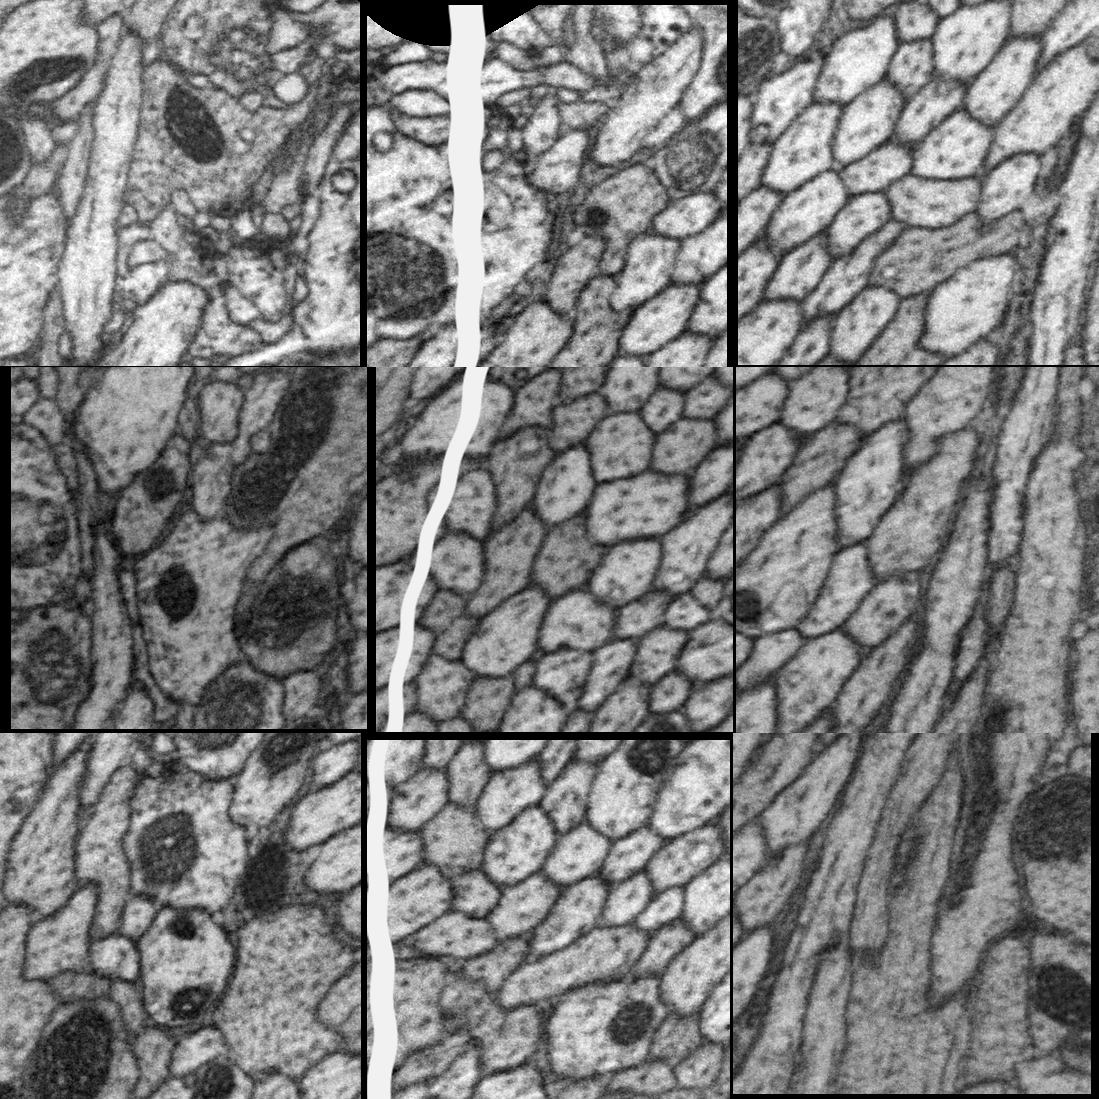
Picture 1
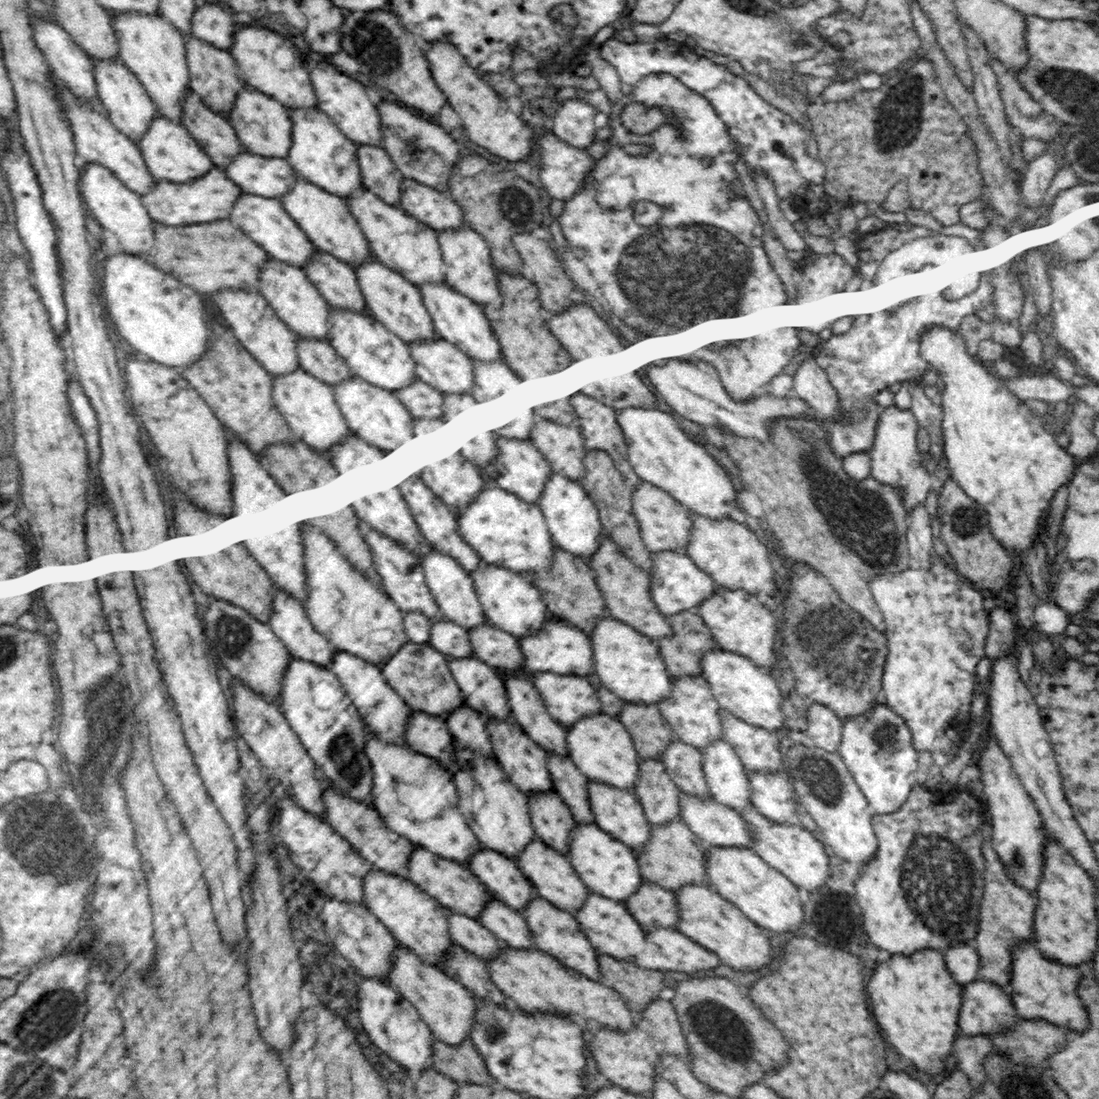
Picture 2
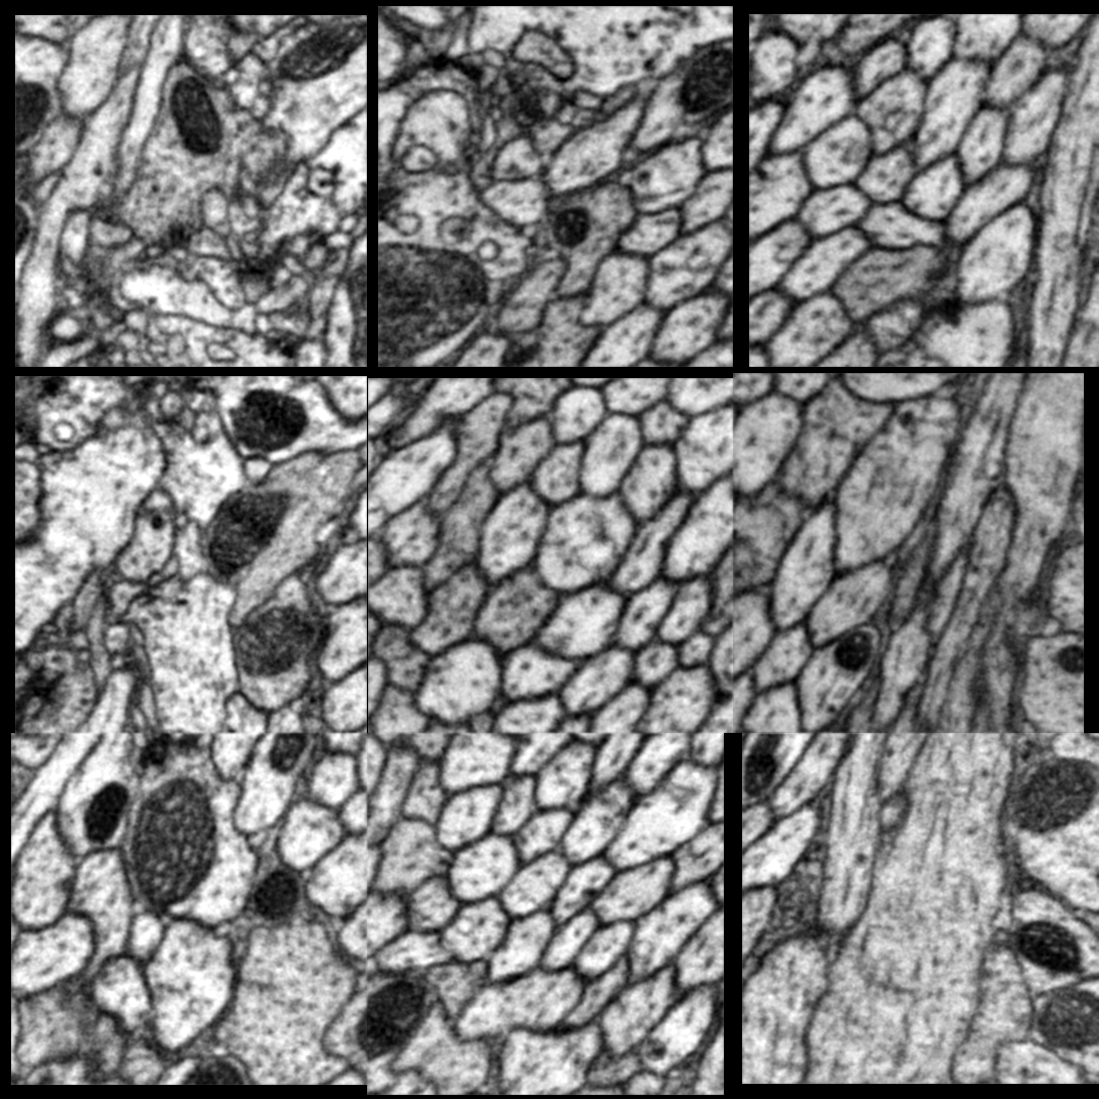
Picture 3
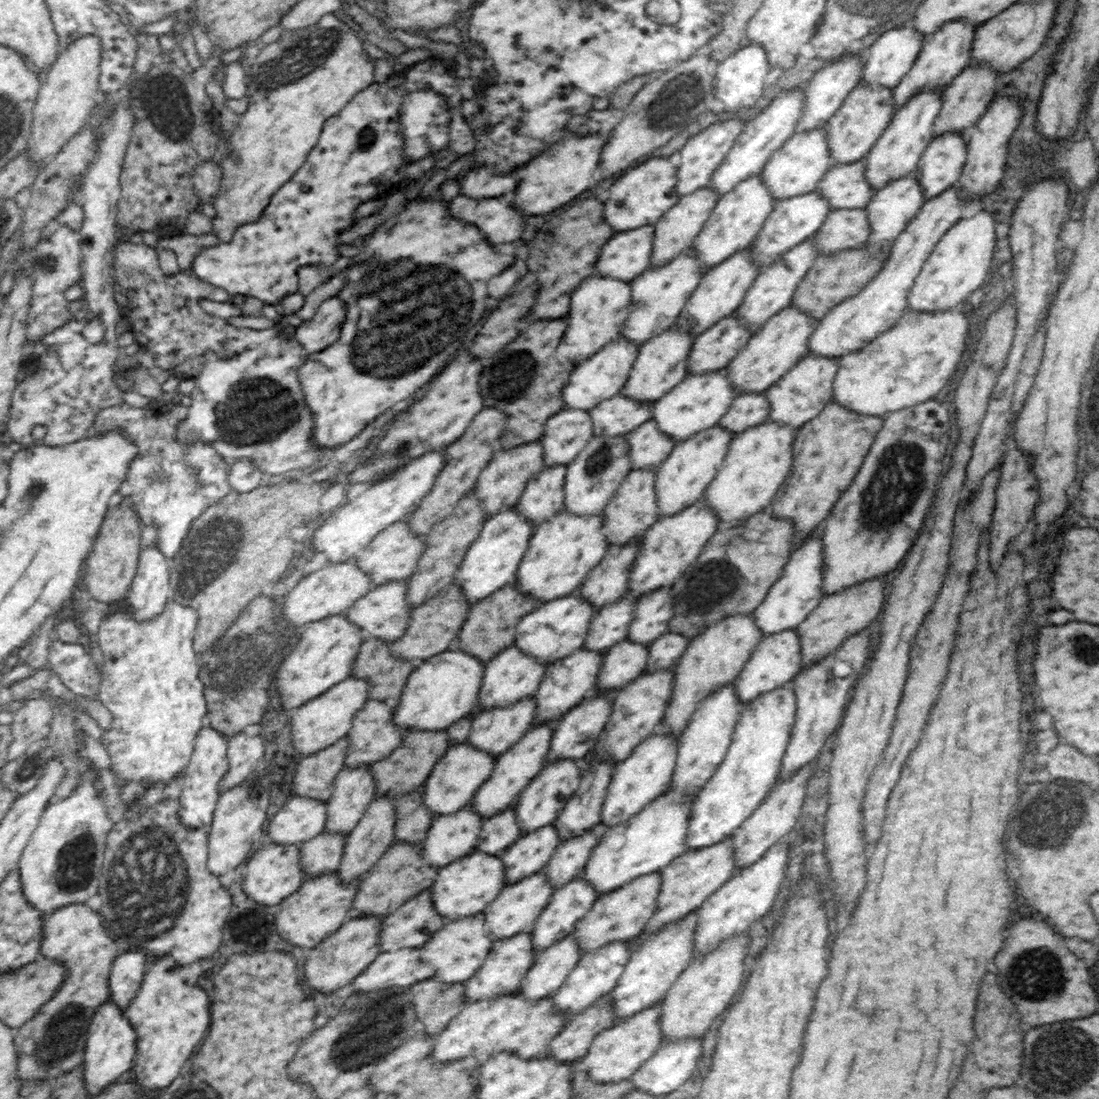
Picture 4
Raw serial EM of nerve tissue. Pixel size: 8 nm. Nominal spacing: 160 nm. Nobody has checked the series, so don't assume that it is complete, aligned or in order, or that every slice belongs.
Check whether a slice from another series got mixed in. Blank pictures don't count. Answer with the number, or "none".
none

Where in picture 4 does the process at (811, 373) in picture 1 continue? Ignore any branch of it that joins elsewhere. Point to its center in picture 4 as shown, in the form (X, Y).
(760, 458)

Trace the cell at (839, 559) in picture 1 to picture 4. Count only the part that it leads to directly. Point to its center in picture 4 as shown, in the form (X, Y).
(776, 661)

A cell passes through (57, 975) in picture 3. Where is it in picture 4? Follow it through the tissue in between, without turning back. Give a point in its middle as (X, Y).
(16, 997)

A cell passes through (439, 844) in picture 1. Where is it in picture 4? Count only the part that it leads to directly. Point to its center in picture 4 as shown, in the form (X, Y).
(393, 881)

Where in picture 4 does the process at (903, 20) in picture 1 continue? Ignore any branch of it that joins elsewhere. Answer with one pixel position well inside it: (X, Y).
(823, 95)

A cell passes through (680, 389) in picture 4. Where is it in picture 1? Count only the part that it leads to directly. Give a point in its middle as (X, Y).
(755, 346)

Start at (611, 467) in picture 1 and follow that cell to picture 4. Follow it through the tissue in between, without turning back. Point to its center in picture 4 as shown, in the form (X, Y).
(544, 496)

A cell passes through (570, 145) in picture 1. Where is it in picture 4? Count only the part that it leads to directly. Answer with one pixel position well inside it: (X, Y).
(500, 222)

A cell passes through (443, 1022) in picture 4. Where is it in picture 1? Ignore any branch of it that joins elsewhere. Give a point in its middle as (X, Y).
(492, 968)

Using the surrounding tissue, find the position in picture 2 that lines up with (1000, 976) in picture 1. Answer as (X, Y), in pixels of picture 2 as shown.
(101, 1009)

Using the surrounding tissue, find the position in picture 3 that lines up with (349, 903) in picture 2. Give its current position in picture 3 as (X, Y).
(764, 873)

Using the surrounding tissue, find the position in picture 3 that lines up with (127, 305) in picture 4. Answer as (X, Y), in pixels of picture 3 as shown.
(139, 326)

